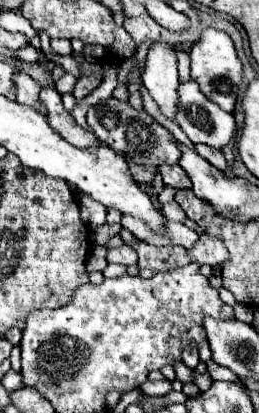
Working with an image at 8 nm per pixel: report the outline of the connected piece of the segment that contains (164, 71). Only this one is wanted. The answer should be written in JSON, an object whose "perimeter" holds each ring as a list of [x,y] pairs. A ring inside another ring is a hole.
{"perimeter":[[[155,41],[149,47],[145,71],[141,75],[149,95],[159,105],[159,111],[175,123],[177,115],[177,53],[169,43]]]}

